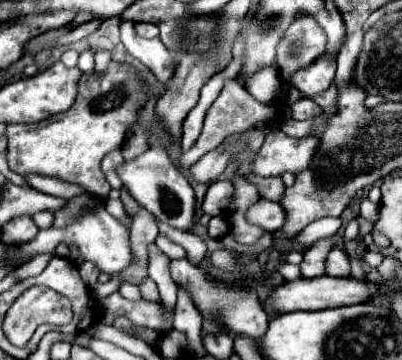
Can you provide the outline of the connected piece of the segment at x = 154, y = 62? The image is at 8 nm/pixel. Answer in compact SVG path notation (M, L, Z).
M120 20L120 38L122 38L122 44L126 46L126 50L134 58L138 58L142 64L146 64L162 84L166 84L172 78L174 68L176 68L174 52L164 48L162 42L140 38L134 30L132 20Z

